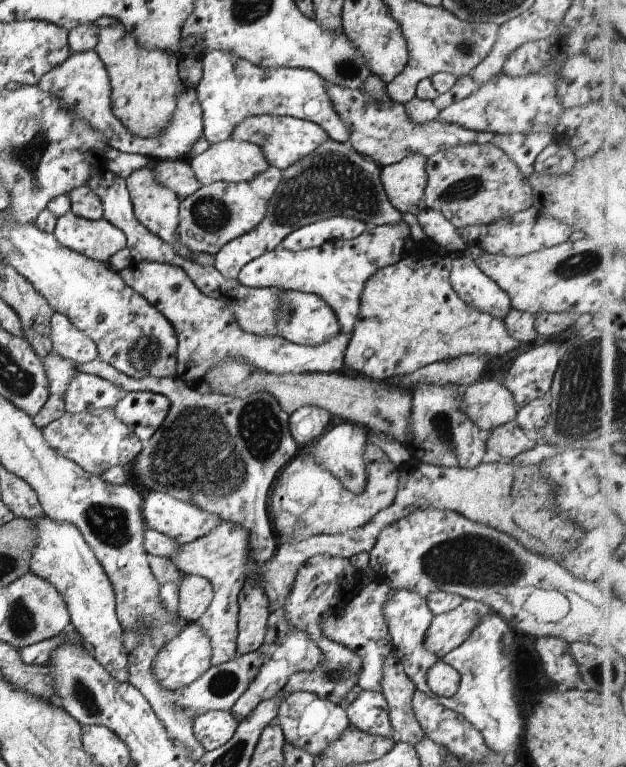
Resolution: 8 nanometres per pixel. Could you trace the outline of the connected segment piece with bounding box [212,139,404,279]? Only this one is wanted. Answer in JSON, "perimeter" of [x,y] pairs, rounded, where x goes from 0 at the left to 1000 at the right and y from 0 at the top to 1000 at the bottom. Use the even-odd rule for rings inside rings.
{"perimeter":[[[524,181],[484,207],[449,222],[449,236],[427,266],[425,279],[412,295],[363,316],[345,331],[339,346],[363,364],[379,364],[383,352],[417,331],[436,327],[466,301],[530,283],[559,283],[596,293],[631,293],[645,288],[641,276],[626,269],[612,248],[609,218],[572,197],[558,196],[550,186]]]}

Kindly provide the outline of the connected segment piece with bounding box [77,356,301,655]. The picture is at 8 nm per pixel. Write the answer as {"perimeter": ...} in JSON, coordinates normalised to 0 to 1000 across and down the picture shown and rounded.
{"perimeter":[[[160,464],[149,471],[125,476],[129,486],[163,492],[192,502],[203,512],[208,510],[240,510],[260,514],[270,524],[270,535],[249,563],[230,576],[227,587],[211,605],[211,626],[227,639],[257,641],[276,647],[286,653],[318,660],[324,666],[350,673],[355,679],[388,686],[398,696],[398,730],[391,738],[393,760],[382,772],[379,853],[406,850],[420,841],[427,825],[427,806],[433,799],[430,782],[415,757],[399,756],[411,748],[425,731],[430,731],[444,713],[441,696],[431,673],[430,653],[436,630],[442,621],[479,588],[479,581],[468,574],[462,557],[462,540],[450,535],[447,525],[433,514],[415,510],[390,520],[348,511],[326,511],[319,506],[302,506],[288,493],[233,492],[216,494],[201,490],[173,475]]]}

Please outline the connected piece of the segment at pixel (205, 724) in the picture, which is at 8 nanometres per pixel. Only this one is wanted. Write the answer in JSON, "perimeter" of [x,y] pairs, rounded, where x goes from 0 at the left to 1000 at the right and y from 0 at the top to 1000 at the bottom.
{"perimeter":[[[335,927],[310,936],[308,953],[327,978],[340,979],[374,960],[380,945],[367,927]]]}

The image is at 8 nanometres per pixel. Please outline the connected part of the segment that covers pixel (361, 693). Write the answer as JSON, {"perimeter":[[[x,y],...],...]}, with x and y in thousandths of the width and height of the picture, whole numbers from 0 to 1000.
{"perimeter":[[[572,893],[562,900],[570,902],[569,910],[551,923],[558,944],[583,956],[631,962],[621,918],[610,902],[575,898]]]}

